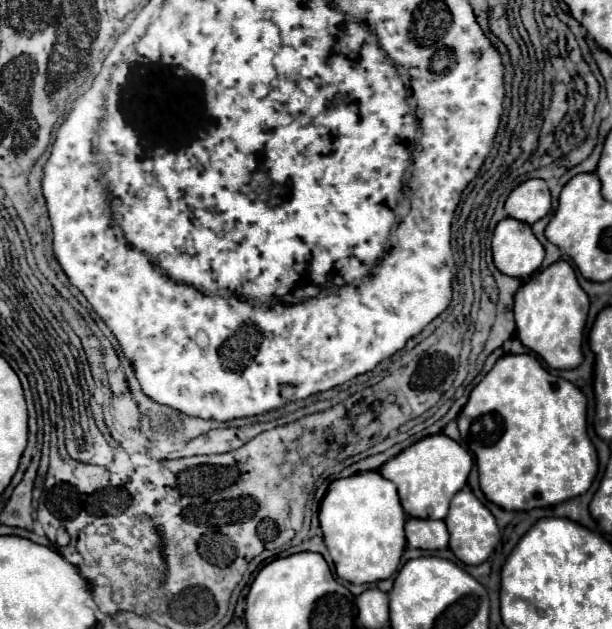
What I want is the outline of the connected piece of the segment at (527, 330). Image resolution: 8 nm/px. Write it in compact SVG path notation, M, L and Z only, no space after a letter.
M564 260L554 262L530 276L514 300L514 320L518 340L536 352L554 370L574 370L582 364L582 338L588 318L588 296L580 288L572 266Z

